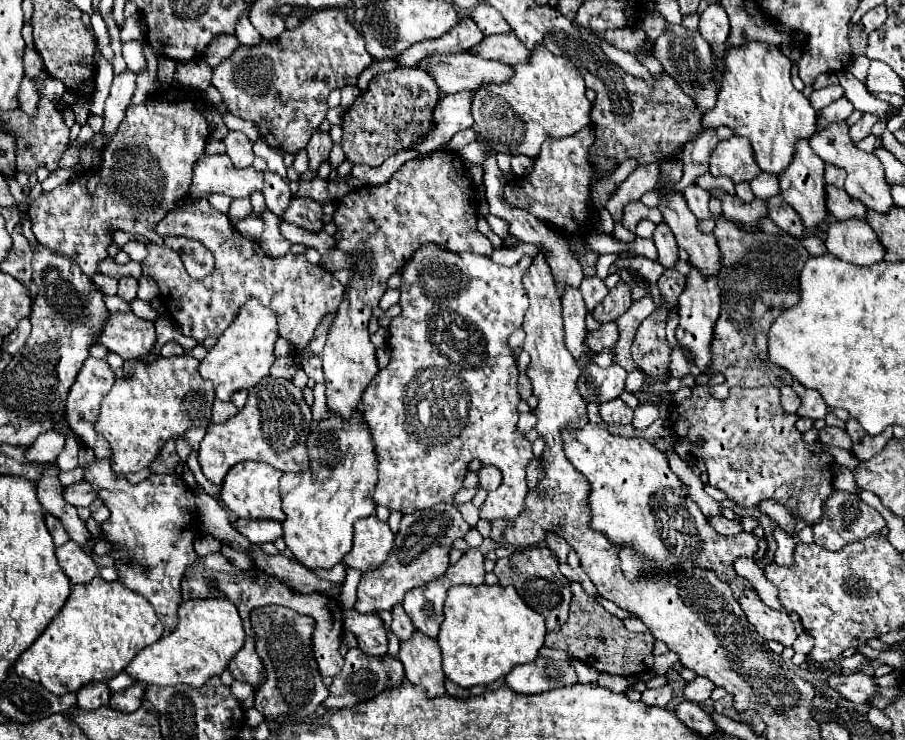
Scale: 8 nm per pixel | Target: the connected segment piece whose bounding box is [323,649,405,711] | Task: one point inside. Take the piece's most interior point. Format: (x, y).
(363, 677)

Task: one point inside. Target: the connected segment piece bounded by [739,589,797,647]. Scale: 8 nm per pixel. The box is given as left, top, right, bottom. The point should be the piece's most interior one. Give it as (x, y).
(770, 624)

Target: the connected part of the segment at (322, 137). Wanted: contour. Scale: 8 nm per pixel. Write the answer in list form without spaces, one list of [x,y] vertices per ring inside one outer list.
[[[319,129],[313,133],[313,137],[311,137],[309,145],[307,145],[309,169],[311,169],[311,171],[317,171],[317,169],[319,169],[319,165],[321,165],[323,161],[327,161],[327,159],[329,159],[331,145],[333,145],[333,141],[331,141],[329,133],[323,133],[323,131],[319,131]]]

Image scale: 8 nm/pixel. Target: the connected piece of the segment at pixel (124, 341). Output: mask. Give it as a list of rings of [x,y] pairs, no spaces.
[[[111,313],[99,343],[123,359],[141,359],[147,357],[157,343],[155,325],[133,313]]]

